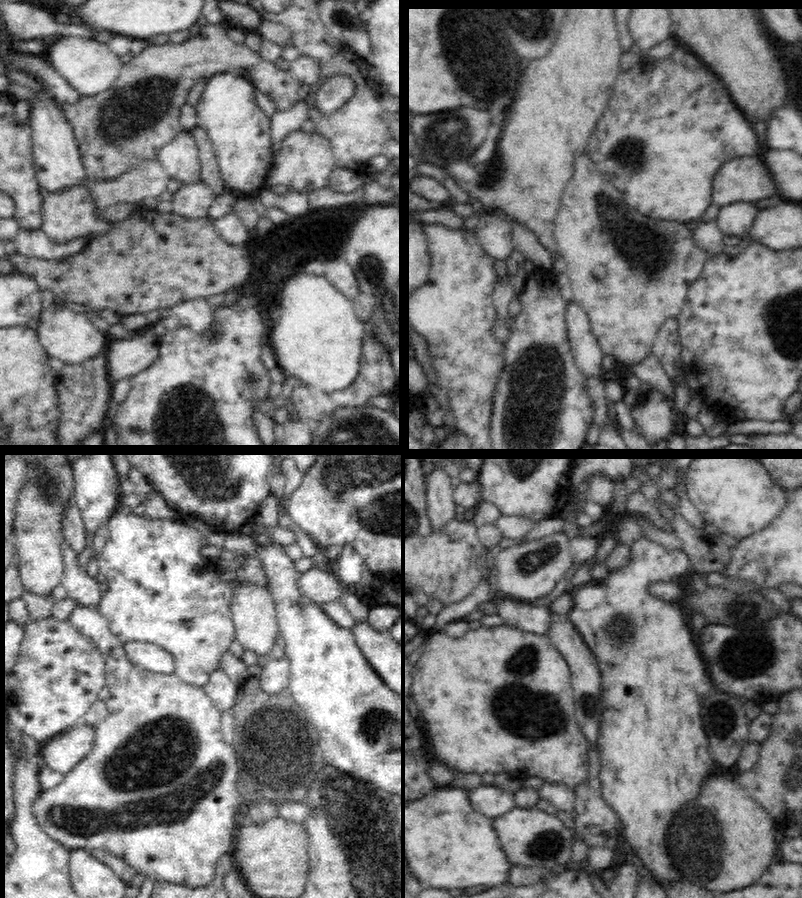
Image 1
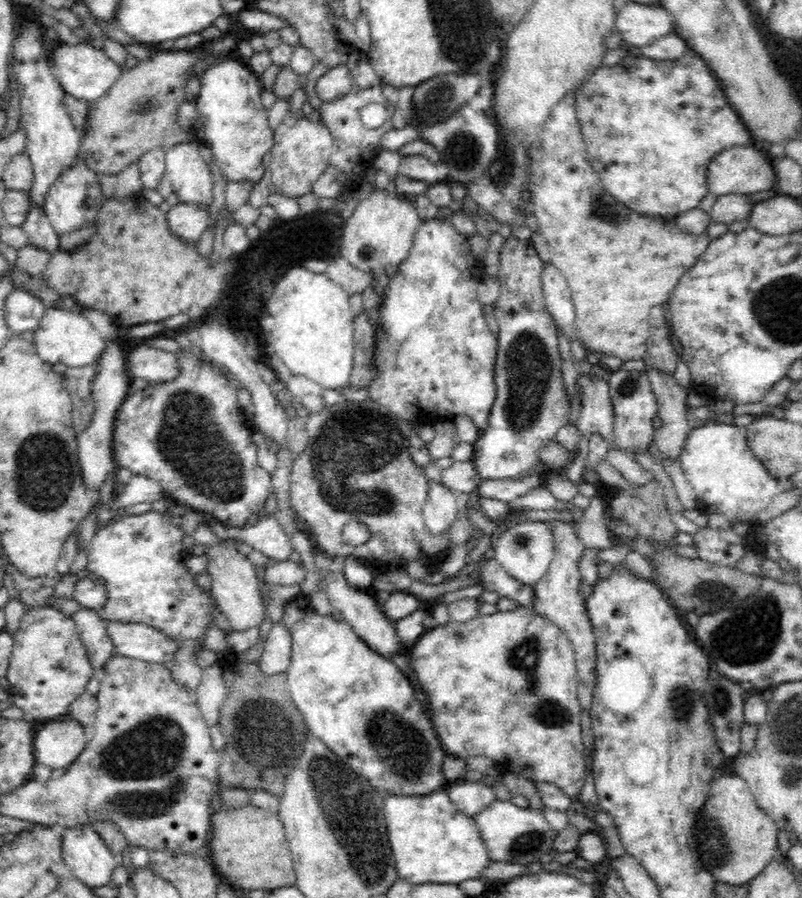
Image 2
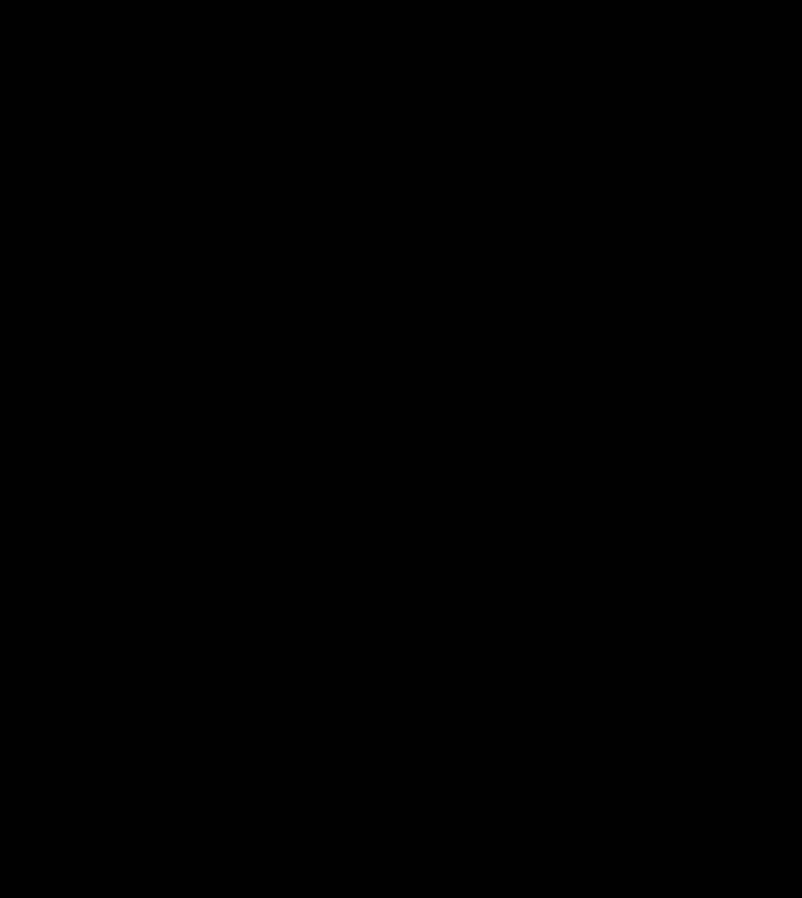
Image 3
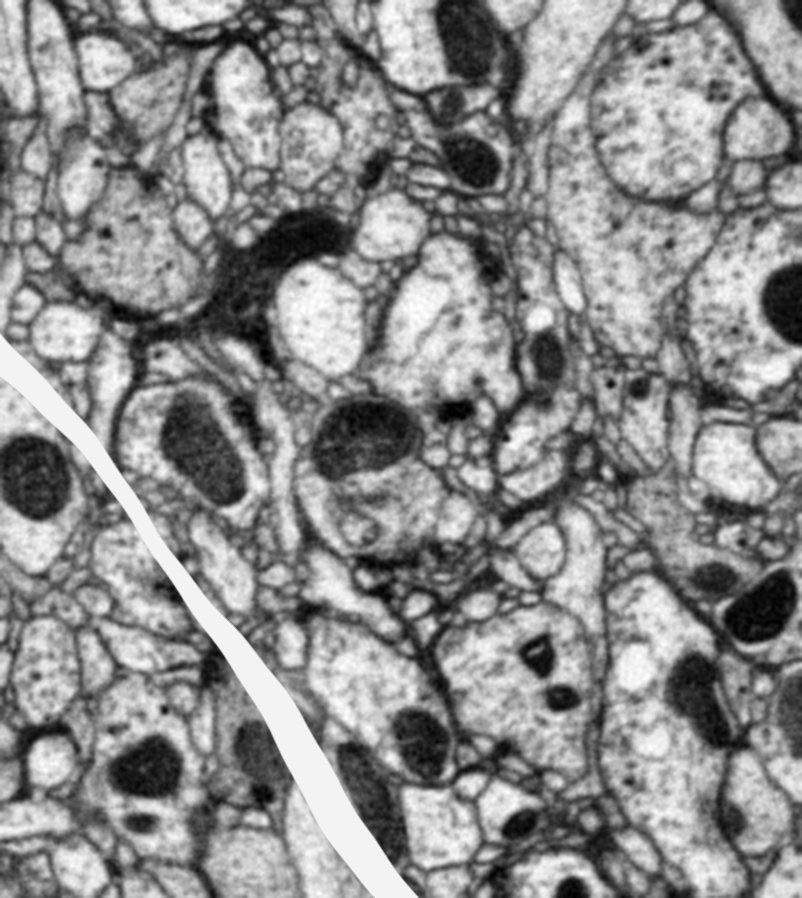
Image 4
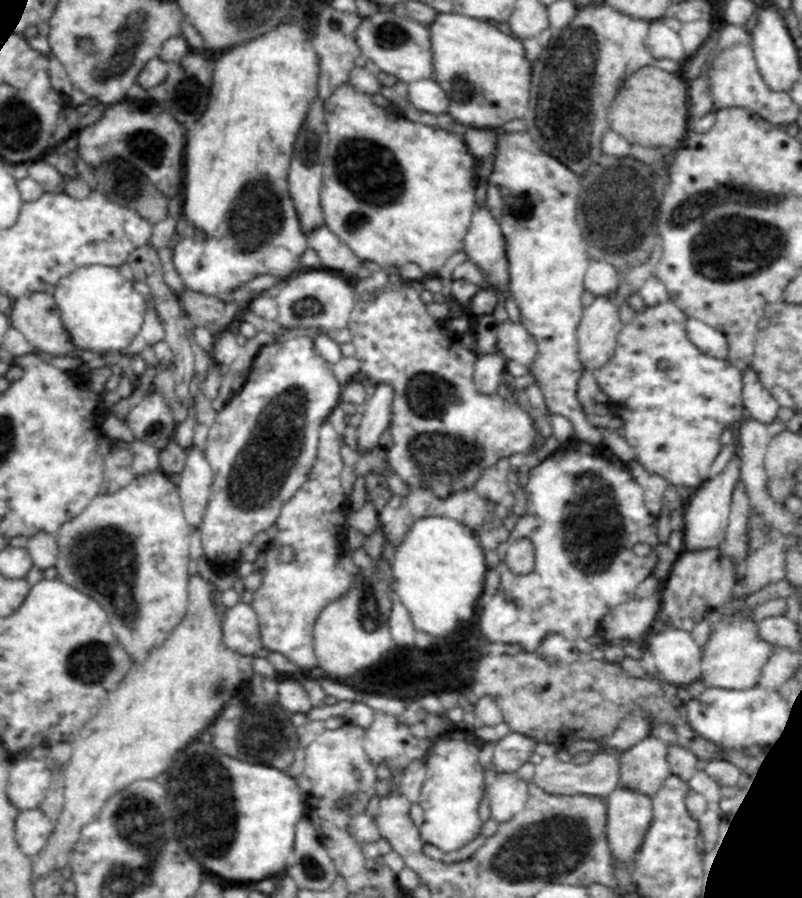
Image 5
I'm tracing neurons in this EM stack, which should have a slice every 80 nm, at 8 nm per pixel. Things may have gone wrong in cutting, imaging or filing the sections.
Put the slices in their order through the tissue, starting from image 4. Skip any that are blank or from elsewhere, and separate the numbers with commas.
4, 2, 1, 5

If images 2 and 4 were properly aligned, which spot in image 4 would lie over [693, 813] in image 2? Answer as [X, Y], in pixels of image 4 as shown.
[707, 786]

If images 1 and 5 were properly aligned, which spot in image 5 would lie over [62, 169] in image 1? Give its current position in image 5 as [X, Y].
[627, 820]

